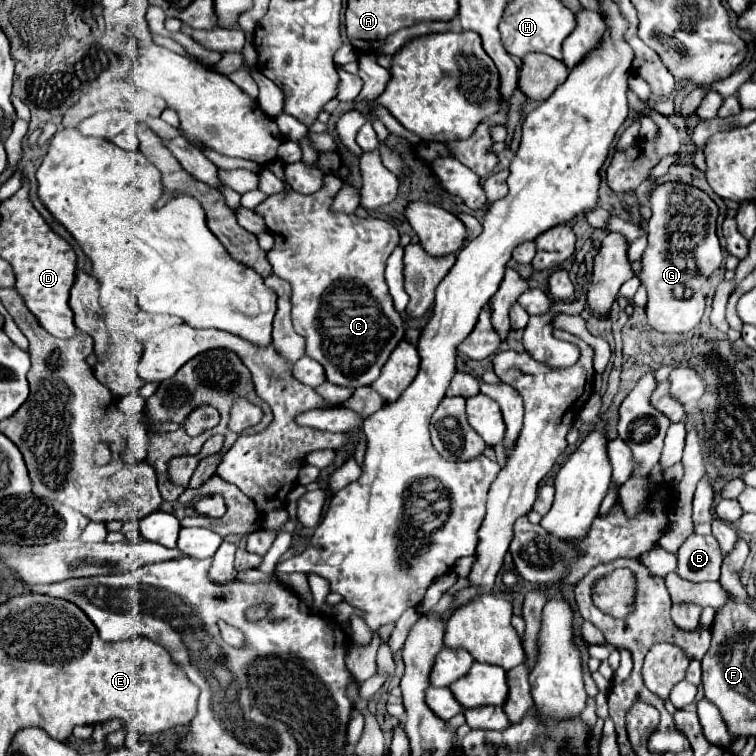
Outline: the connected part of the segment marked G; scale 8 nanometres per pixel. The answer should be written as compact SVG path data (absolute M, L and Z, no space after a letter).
M683 183L657 185L649 195L649 203L651 203L653 215L647 223L649 247L643 253L643 271L641 271L641 281L647 287L647 295L649 295L647 319L649 319L649 325L661 333L687 333L699 325L705 311L705 297L701 293L703 281L715 269L719 269L723 261L723 251L715 233L717 231L717 225L715 225L717 205L701 189L695 189Z

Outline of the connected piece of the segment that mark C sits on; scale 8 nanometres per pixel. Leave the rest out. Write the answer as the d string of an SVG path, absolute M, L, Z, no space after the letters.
M325 174L324 182L323 189L313 195L301 195L297 191L281 191L269 195L265 203L261 203L261 207L253 211L265 219L267 229L275 237L275 245L267 253L267 261L271 263L273 273L281 279L287 279L293 287L293 325L295 331L307 341L307 355L325 367L327 381L335 385L371 385L379 377L381 367L389 359L395 345L405 335L403 319L393 305L383 275L387 257L399 243L399 231L395 223L387 219L361 219L355 213L347 215L331 211L342 181L333 174Z

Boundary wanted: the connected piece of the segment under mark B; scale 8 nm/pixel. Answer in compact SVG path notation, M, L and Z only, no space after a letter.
M689 535L677 551L677 575L687 581L719 581L723 553L713 535Z

